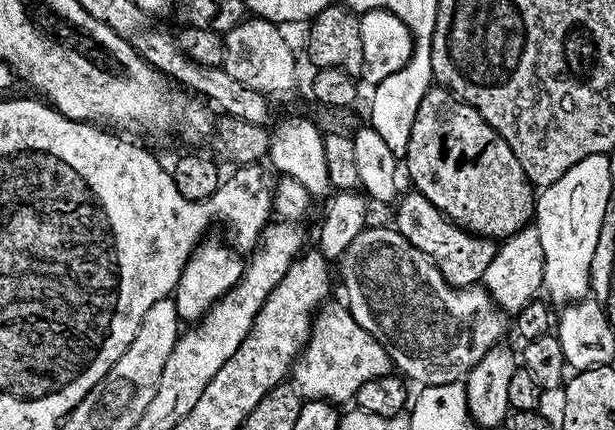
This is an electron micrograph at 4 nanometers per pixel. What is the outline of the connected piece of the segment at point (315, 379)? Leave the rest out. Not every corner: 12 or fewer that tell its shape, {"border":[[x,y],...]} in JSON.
{"border":[[344,303],[314,315],[292,383],[310,400],[352,401],[390,375],[389,350]]}

